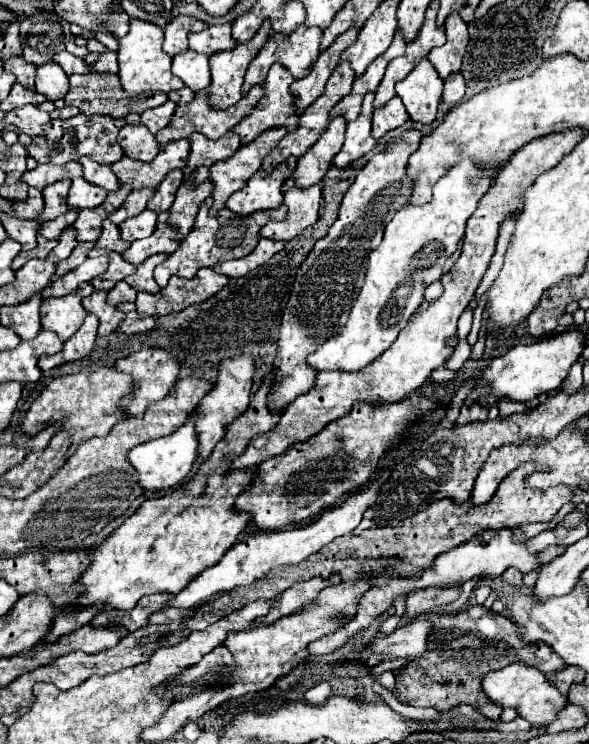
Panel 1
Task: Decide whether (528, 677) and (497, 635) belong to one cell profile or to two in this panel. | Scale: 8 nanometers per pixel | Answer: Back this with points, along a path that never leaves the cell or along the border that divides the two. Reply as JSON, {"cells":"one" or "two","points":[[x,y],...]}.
{"cells":"two","points":[[502,708],[496,706],[481,689],[481,681],[487,673],[503,669],[503,667],[511,665],[511,663],[523,662],[548,675]]}

